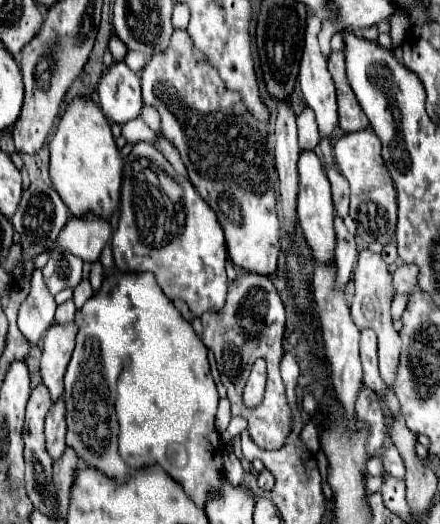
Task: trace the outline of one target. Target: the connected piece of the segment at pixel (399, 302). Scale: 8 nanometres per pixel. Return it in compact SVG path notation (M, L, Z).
M395 295L395 297L393 297L391 313L393 326L396 330L400 330L402 328L401 313L403 313L403 309L405 309L405 303L407 303L407 295Z

